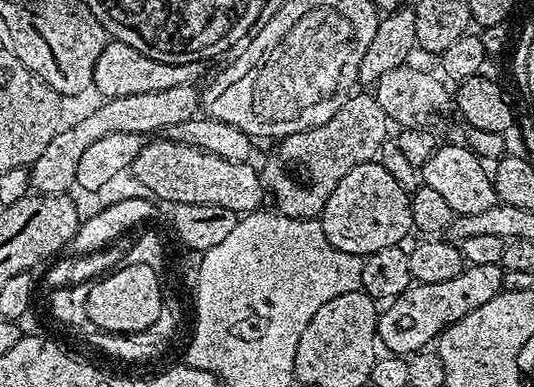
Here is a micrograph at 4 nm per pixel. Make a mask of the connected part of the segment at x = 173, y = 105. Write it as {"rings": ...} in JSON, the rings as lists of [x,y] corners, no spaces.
{"rings":[[[194,84],[173,86],[173,90],[159,90],[153,94],[129,94],[125,98],[111,98],[104,108],[88,114],[84,120],[76,122],[72,128],[64,127],[49,142],[49,146],[30,165],[32,185],[43,194],[67,194],[76,187],[75,175],[81,154],[97,139],[105,138],[114,132],[129,131],[151,134],[160,133],[169,126],[177,126],[192,119],[201,108],[201,92]]]}

